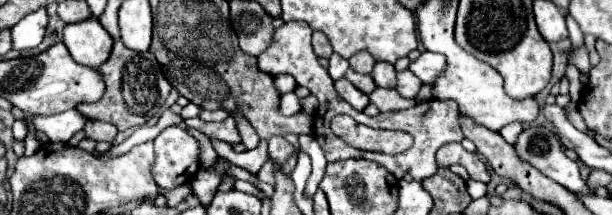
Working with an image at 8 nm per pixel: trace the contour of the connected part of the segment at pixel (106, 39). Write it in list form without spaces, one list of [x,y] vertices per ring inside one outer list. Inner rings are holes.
[[[96,17],[64,27],[64,45],[72,59],[84,67],[98,69],[112,51],[114,39]]]

